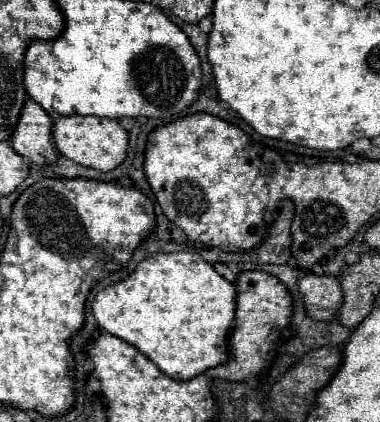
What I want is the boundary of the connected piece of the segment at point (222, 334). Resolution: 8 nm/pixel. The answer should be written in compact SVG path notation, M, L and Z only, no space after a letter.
M187 251L157 253L153 257L143 259L137 265L135 273L131 273L125 281L99 291L93 301L93 315L101 329L137 347L167 377L187 381L227 361L229 357L227 337L231 333L233 319L235 319L235 297L237 297L235 285L223 279L213 269L213 265L207 263L201 255L187 253Z

